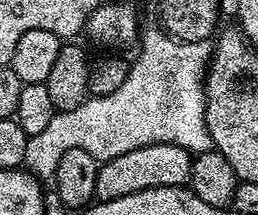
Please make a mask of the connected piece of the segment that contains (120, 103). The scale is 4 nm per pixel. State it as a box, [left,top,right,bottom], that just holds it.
[23,27,214,181]

